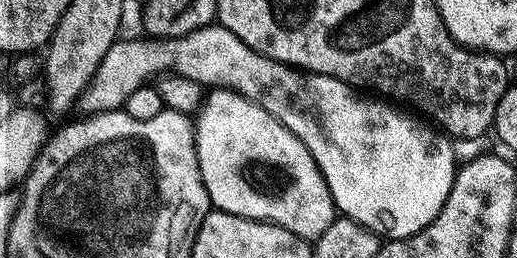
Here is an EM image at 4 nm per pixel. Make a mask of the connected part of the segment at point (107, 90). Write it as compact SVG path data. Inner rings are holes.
M204 26L192 34L177 36L171 40L116 39L104 54L85 90L85 111L90 114L119 111L125 105L128 94L144 87L149 76L154 78L173 70L184 78L192 78L201 86L219 86L247 96L249 100L268 110L268 114L275 116L288 130L292 130L292 134L296 134L300 142L304 142L304 146L317 162L334 199L334 207L345 219L355 220L379 237L392 241L406 240L409 236L416 235L421 228L426 228L438 217L438 211L444 206L454 185L456 171L454 145L449 135L435 130L429 123L417 124L412 117L397 112L393 103L383 102L378 98L365 100L362 97L365 95L356 94L355 89L342 80L281 64L279 60L273 60L271 56L264 56L250 48L228 29L213 27Z

